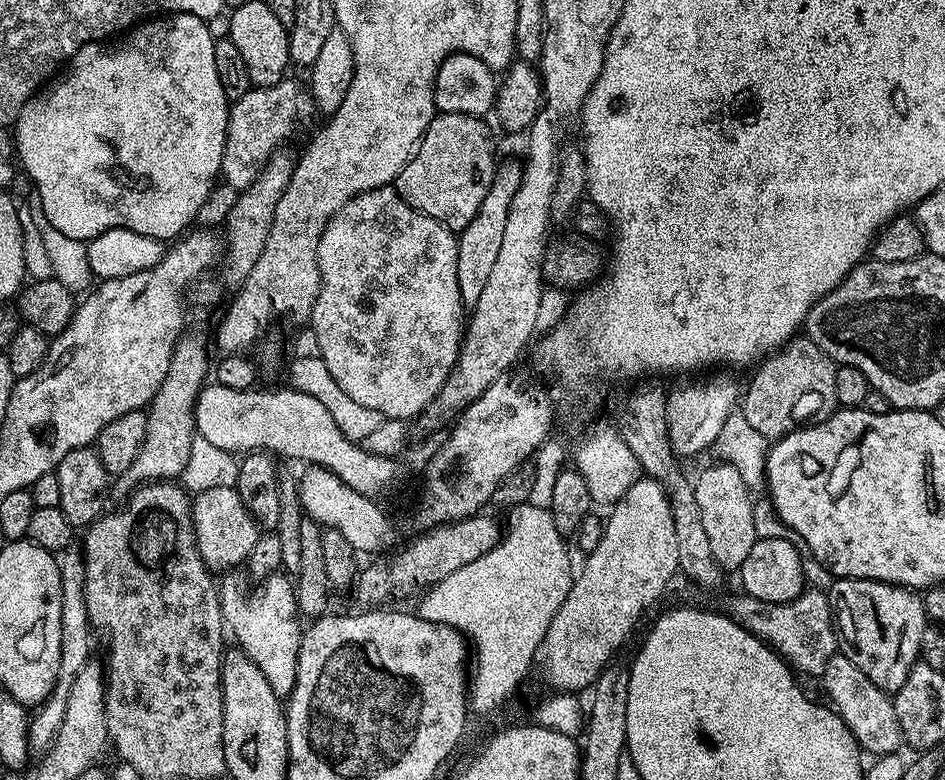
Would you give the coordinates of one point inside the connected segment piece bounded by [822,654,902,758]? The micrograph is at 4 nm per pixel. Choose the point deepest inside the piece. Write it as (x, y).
(867, 711)

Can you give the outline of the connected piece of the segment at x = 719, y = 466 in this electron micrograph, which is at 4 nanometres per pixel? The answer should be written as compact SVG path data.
M723 462L713 463L709 468L702 469L700 477L694 480L698 511L702 514L702 527L706 530L712 557L725 570L739 570L742 562L746 562L746 554L750 554L758 539L756 512L752 509L753 493L734 466Z

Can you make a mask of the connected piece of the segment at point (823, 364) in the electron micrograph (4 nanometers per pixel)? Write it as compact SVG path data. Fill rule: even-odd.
M797 335L784 347L777 348L772 355L759 361L752 381L748 388L746 384L743 389L742 399L738 404L739 411L750 426L769 442L789 436L809 422L827 420L838 408L834 394L834 374L837 367L836 361L831 360L807 335Z

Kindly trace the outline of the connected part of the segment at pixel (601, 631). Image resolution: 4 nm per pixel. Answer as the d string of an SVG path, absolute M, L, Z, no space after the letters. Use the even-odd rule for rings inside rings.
M641 478L634 482L622 498L611 505L612 513L604 520L602 542L593 552L587 553L584 569L579 569L570 590L534 657L535 667L540 667L546 683L560 694L576 694L579 688L592 686L596 677L606 668L616 650L632 632L632 627L640 620L640 615L648 608L651 600L656 600L668 588L668 583L678 576L678 541L674 531L674 514L670 514L668 493L658 481Z

